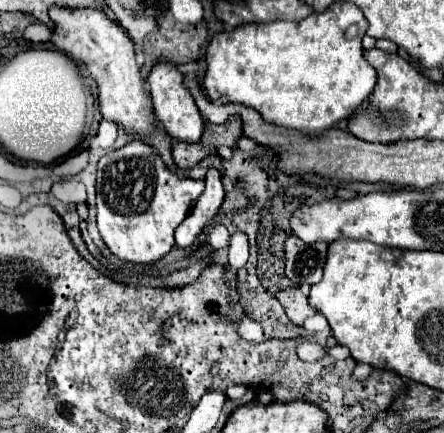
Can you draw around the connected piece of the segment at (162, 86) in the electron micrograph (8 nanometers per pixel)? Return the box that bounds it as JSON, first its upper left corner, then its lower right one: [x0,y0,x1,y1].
[148,60,204,144]

